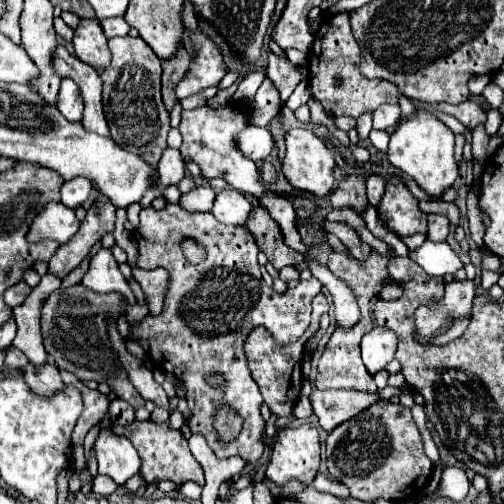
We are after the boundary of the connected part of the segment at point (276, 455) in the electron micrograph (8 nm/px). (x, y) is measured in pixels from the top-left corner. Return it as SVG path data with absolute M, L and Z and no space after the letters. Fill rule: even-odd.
M301 424L297 428L285 428L275 436L275 446L265 476L279 488L283 488L289 480L299 480L303 486L309 486L319 472L319 460L319 434L315 426Z

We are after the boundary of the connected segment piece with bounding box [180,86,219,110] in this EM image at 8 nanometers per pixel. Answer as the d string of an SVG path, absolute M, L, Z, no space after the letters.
M209 87L204 91L191 95L183 100L180 100L181 106L185 110L193 110L197 107L206 105L207 101L214 97L218 93L219 89L215 87Z

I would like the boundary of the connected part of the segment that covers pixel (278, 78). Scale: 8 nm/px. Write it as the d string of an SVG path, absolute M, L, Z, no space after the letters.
M273 52L269 54L269 68L267 68L267 78L275 84L277 92L281 94L281 102L287 102L289 94L295 90L295 86L305 78L303 74L297 72L297 66L291 64L285 58L277 58Z

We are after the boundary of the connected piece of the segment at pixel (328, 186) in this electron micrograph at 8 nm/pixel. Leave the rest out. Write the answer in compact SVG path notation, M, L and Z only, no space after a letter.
M291 130L287 134L287 156L281 164L281 172L285 174L287 182L301 192L309 192L313 196L327 196L331 194L333 186L335 186L335 178L333 178L333 168L335 168L335 160L331 150L311 132L311 130Z

